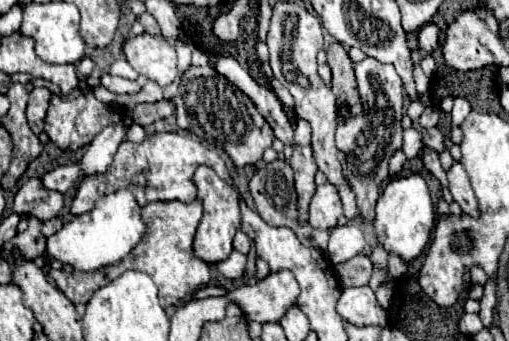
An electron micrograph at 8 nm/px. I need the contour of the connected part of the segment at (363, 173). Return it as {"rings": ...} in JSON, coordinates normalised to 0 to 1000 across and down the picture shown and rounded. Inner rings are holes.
{"rings":[[[717,170],[697,188],[697,223],[705,246],[705,276],[717,305],[717,328],[709,340],[690,346],[686,358],[662,375],[662,434],[682,452],[682,528],[694,540],[694,563],[709,587],[701,592],[709,610],[709,639],[717,651],[733,651],[737,639],[737,592],[745,581],[745,540],[764,516],[764,463],[776,440],[788,434],[788,311],[792,311],[792,235],[772,199],[772,188],[752,188],[733,170]]]}

